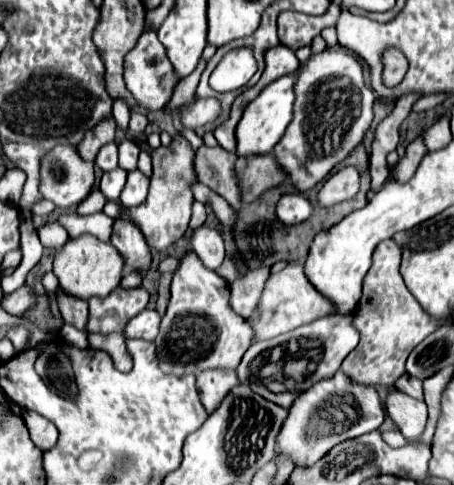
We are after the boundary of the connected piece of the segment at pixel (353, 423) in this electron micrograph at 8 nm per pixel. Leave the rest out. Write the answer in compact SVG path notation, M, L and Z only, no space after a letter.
M342 369L332 377L320 379L310 389L300 393L292 403L290 413L280 431L276 451L282 451L294 459L294 465L312 465L324 457L336 443L360 437L378 429L384 423L384 409L378 391L370 385L356 383Z

